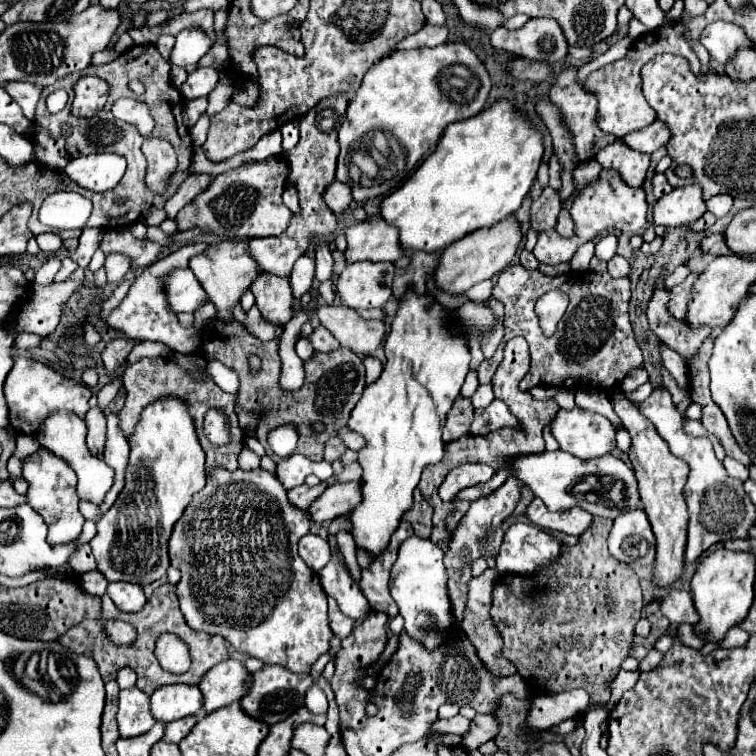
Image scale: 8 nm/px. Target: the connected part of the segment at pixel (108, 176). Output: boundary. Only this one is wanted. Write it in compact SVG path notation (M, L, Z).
M92 153L70 159L64 173L80 187L90 191L108 191L118 185L126 171L126 159L116 153Z

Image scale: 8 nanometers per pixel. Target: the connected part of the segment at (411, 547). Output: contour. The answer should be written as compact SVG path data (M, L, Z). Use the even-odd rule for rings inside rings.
M410 537L406 539L398 549L398 559L392 567L392 579L390 579L390 593L400 609L400 615L404 617L404 629L418 641L422 641L426 647L434 649L442 643L440 627L452 627L454 615L450 609L448 589L446 589L446 569L442 563L444 553L438 545L434 545L430 539L422 537Z

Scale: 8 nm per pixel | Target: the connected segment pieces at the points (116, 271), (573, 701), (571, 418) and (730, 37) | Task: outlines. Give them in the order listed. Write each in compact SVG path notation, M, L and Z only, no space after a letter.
M110 253L106 255L106 275L108 277L118 277L118 283L124 279L124 275L130 271L132 267L132 261L128 255L122 255L122 253Z
M582 689L556 695L540 695L532 699L528 725L532 729L548 729L566 719L582 715L586 707L590 707L590 697Z
M560 409L552 421L552 435L558 439L560 449L566 453L572 453L578 459L592 459L592 457L602 457L606 453L612 453L616 449L616 429L612 423L598 413L586 411L586 409Z
M714 21L714 23L710 23L702 31L702 35L700 35L700 43L720 63L726 63L728 57L734 55L734 51L738 47L752 47L752 43L746 37L746 33L738 25L726 23L726 21Z

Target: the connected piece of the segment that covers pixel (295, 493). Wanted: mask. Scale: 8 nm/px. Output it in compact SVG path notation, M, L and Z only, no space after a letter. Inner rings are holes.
M320 483L316 487L308 487L308 485L300 485L300 487L294 487L288 491L288 499L290 503L294 503L294 507L298 509L308 509L310 503L326 489L326 483Z

